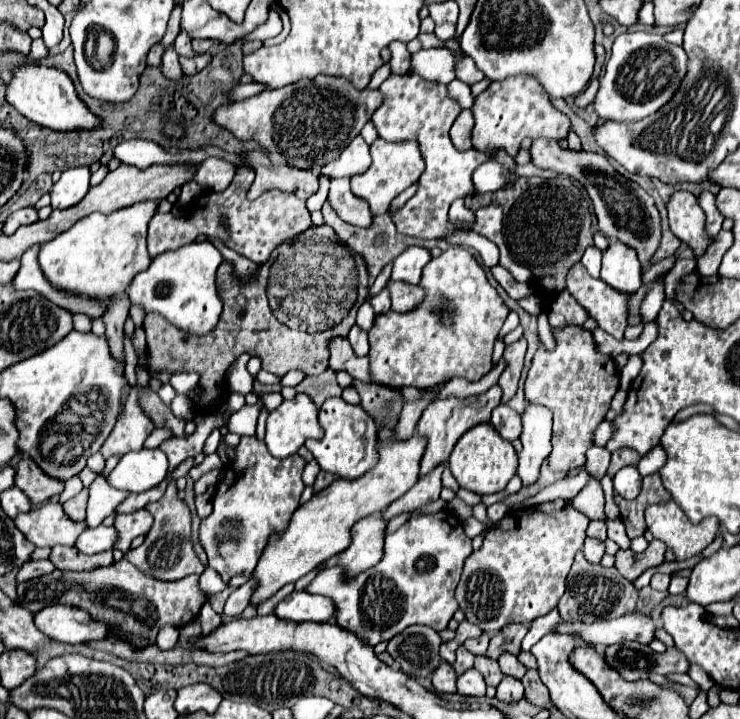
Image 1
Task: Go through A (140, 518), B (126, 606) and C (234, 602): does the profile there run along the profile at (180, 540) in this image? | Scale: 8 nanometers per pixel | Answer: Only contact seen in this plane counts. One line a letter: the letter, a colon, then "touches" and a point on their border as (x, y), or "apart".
A: touches (153, 519)
B: touches (154, 576)
C: apart

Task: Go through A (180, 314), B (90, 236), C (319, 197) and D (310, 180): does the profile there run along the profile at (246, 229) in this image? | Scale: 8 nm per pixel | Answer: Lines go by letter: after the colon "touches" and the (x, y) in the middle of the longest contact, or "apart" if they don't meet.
A: touches (173, 248)
B: touches (146, 236)
C: touches (306, 207)
D: touches (267, 189)

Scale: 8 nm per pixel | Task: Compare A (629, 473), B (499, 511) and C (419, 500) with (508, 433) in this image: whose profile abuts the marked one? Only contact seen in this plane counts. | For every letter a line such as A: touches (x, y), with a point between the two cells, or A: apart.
A: apart
B: apart
C: apart

